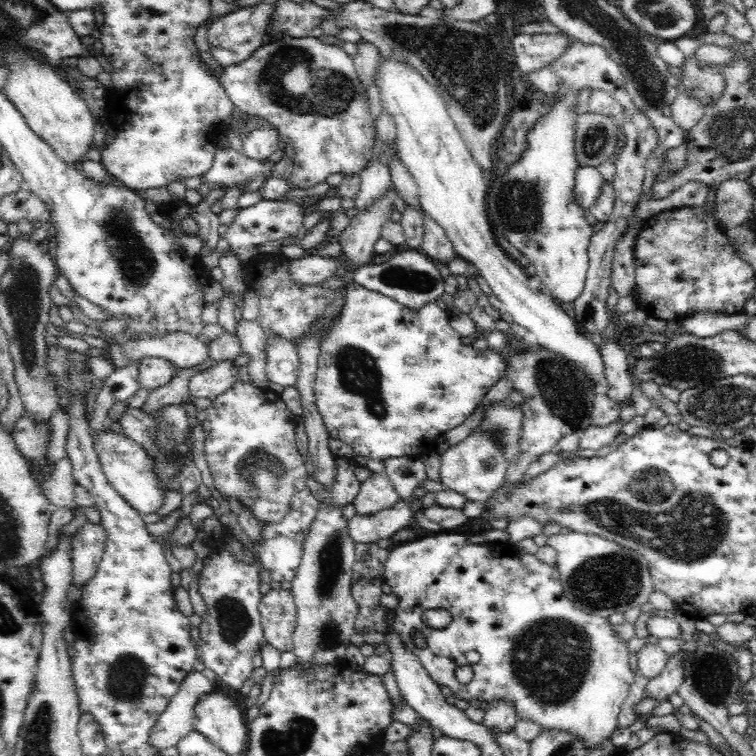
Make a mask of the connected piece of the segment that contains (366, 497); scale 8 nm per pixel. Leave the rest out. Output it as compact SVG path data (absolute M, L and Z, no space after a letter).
M373 473L361 482L360 490L352 504L356 515L371 515L380 509L390 508L398 502L399 496L386 473Z

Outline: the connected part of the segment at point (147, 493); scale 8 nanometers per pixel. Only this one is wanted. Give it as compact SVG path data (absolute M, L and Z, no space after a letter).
M104 428L93 434L93 443L93 449L98 455L103 473L114 490L118 491L118 494L139 513L156 513L164 502L165 492L159 487L159 482L153 473L153 460L146 454L144 447L122 431L115 432L112 429L104 431Z

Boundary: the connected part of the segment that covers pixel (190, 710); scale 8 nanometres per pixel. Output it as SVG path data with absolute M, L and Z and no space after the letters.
M195 669L188 672L178 692L170 698L166 710L161 712L154 724L149 737L150 745L157 752L177 746L193 730L194 704L214 690L215 683L203 673Z

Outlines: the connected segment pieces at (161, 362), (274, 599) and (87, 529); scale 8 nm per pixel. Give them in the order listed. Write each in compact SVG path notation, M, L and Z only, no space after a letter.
M146 357L138 365L138 383L140 388L149 392L168 385L176 374L171 363L162 358Z
M270 589L258 605L265 642L282 652L292 650L297 608L291 589Z
M87 521L71 538L73 582L80 589L94 576L106 542L104 528Z

